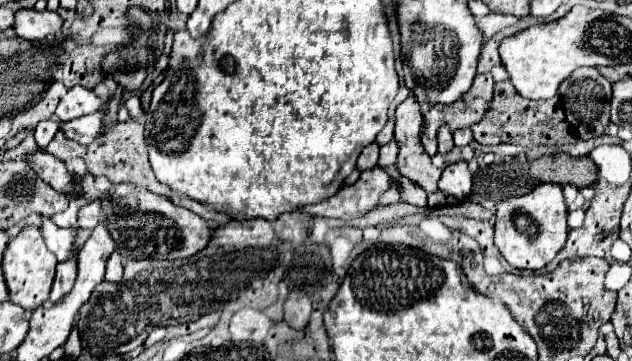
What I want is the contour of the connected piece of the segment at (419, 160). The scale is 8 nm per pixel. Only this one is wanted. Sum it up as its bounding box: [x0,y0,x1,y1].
[395,93,441,195]

